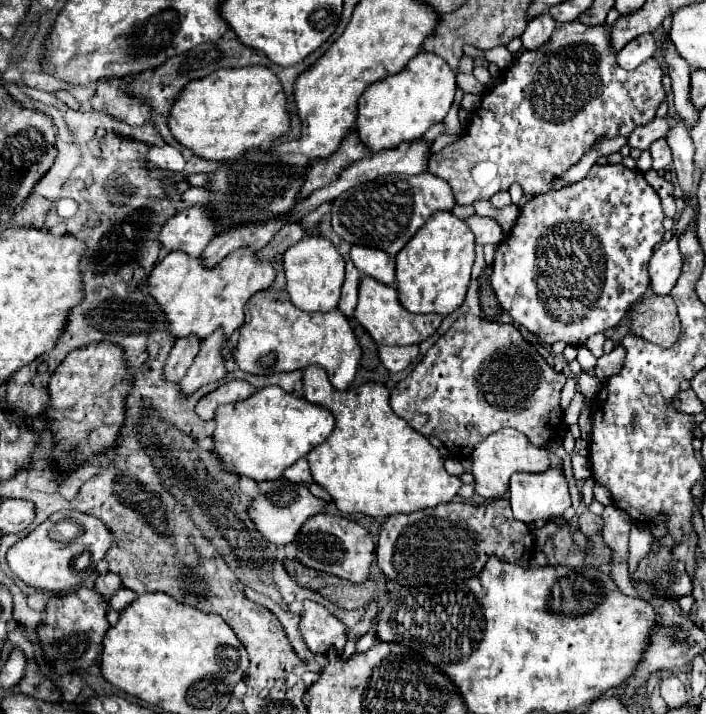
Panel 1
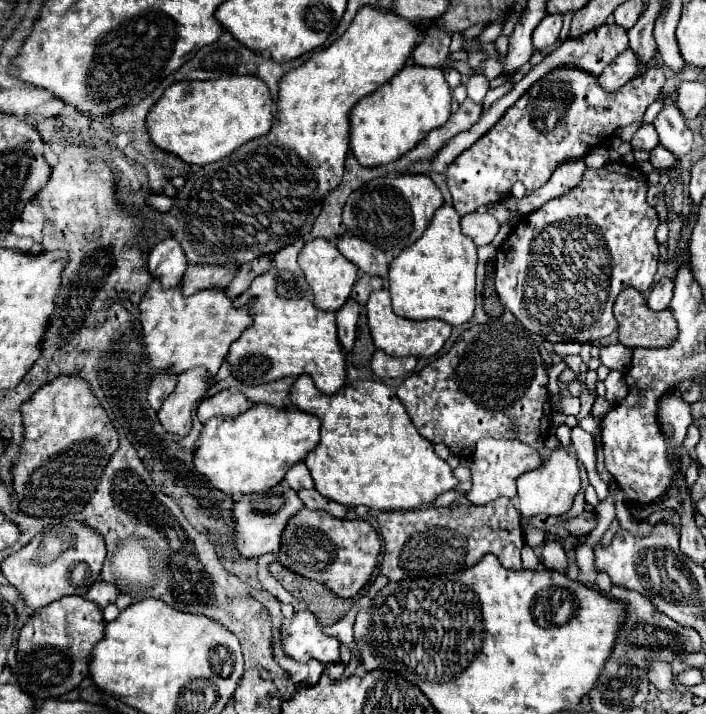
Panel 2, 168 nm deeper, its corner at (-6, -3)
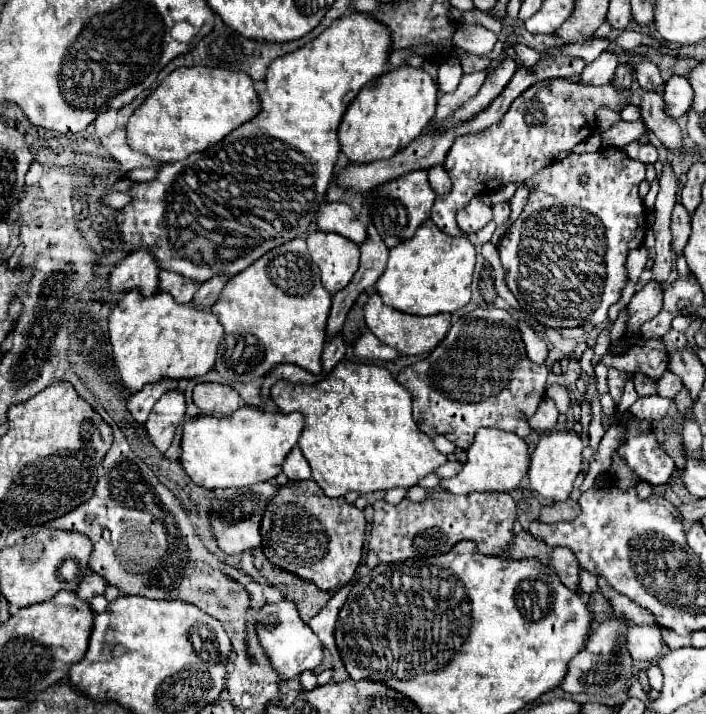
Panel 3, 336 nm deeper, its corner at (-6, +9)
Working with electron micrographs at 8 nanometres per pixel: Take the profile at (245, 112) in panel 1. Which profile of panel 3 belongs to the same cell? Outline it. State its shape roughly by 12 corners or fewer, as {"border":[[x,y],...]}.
{"border":[[177,68],[127,144],[185,160],[259,112],[245,72]]}

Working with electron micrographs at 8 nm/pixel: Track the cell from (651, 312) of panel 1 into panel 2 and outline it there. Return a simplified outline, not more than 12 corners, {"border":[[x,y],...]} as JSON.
{"border":[[635,288],[621,290],[613,312],[619,342],[663,348],[677,340],[677,320],[653,312]]}

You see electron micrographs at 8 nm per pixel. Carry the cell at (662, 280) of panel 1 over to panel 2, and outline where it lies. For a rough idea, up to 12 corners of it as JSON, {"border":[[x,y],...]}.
{"border":[[661,278],[651,290],[647,304],[663,310],[673,298],[673,280]]}

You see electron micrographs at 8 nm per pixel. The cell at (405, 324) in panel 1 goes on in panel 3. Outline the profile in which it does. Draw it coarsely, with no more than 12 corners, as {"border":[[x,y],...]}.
{"border":[[379,294],[365,306],[367,328],[399,354],[433,350],[451,314],[409,316]]}

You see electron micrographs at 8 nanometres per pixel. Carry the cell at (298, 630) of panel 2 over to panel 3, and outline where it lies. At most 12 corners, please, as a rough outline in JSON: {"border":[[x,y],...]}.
{"border":[[293,602],[263,604],[259,644],[281,680],[315,670],[323,646]]}

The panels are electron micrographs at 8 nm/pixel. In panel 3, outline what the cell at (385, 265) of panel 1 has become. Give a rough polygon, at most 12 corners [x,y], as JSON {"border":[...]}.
{"border":[[325,202],[317,210],[317,228],[355,244],[367,230],[343,202]]}

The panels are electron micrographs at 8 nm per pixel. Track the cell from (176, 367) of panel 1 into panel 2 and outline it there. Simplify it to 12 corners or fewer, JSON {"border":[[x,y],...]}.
{"border":[[155,376],[149,388],[149,404],[159,410],[173,392],[177,376]]}

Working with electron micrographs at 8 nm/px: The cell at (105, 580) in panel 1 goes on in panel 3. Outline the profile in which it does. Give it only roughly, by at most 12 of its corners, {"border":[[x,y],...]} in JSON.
{"border":[[89,572],[81,580],[77,594],[81,600],[91,600],[103,594],[107,582]]}

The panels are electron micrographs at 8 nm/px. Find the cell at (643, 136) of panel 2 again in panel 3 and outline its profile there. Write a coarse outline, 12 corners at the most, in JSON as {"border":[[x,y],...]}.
{"border":[[619,120],[599,132],[603,146],[623,148],[645,134],[643,122]]}

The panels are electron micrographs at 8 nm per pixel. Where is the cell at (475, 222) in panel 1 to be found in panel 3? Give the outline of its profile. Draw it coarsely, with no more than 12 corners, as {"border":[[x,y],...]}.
{"border":[[475,196],[457,210],[457,224],[475,234],[491,222],[491,206]]}

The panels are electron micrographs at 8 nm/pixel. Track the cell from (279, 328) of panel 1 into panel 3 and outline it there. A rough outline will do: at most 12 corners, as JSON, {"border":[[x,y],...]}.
{"border":[[305,238],[231,276],[215,372],[321,372],[331,294]]}

